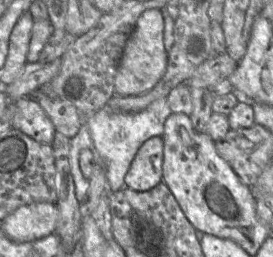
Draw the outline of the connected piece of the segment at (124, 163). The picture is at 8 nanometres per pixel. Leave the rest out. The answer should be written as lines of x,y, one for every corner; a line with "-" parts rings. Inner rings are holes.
167,98
152,102
146,109
135,113
112,111
106,106
86,120
83,120
78,133
69,141
69,167
74,183
75,198
80,203
84,200
89,187
89,181
84,178
79,167
79,154
82,149
94,149
103,160
109,192
115,192
123,187
124,177
140,146
149,138
161,137
164,123
171,114

